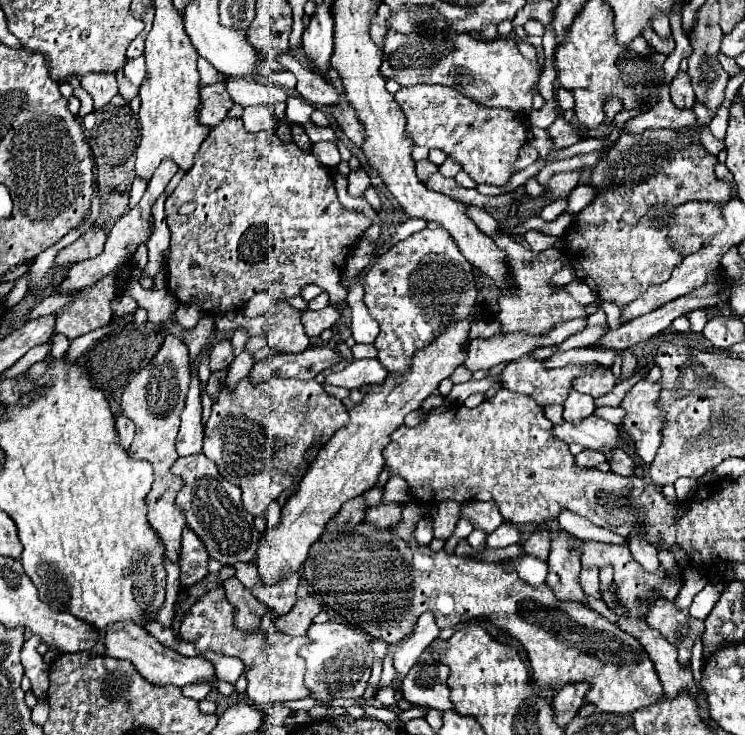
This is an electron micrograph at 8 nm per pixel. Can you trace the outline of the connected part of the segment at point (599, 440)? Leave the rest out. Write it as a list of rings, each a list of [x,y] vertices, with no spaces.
[[[594,414],[584,418],[584,420],[580,420],[578,424],[562,422],[562,424],[554,426],[552,434],[558,440],[564,440],[568,444],[578,442],[584,448],[600,450],[600,452],[612,450],[612,448],[618,446],[618,430],[616,430],[616,426],[610,424],[604,418],[594,416]]]

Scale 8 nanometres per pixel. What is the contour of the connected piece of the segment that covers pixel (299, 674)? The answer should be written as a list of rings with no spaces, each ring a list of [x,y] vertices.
[[[210,590],[210,594],[206,594],[206,598],[202,598],[202,602],[198,602],[198,606],[190,610],[190,614],[186,614],[186,618],[180,624],[180,638],[192,642],[200,652],[212,650],[224,656],[236,656],[246,666],[250,666],[248,696],[258,704],[274,704],[310,696],[310,690],[306,690],[304,686],[304,662],[302,658],[298,658],[298,650],[306,644],[306,638],[286,638],[286,634],[276,632],[272,646],[264,650],[260,630],[246,634],[234,628],[234,606],[226,602],[224,590]]]

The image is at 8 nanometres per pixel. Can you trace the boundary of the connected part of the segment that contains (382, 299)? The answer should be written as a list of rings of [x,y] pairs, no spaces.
[[[428,226],[376,256],[372,268],[364,276],[364,292],[364,304],[368,306],[370,316],[380,324],[380,334],[374,342],[378,348],[378,360],[384,362],[390,372],[406,372],[414,350],[428,346],[450,322],[466,318],[480,294],[472,264],[462,258],[452,234],[442,226]]]

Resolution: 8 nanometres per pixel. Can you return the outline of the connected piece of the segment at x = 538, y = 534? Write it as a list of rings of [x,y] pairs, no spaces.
[[[546,524],[538,526],[536,532],[530,534],[530,538],[524,542],[524,550],[540,560],[548,560],[548,550],[550,550],[550,530]]]

